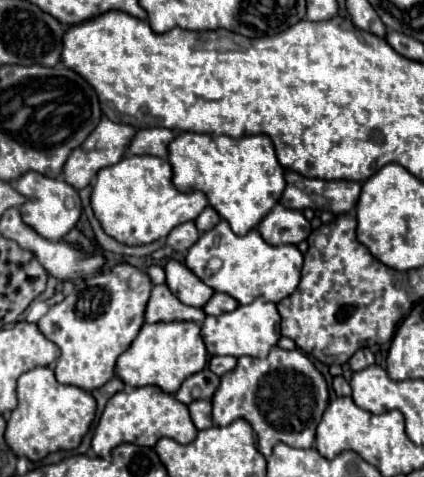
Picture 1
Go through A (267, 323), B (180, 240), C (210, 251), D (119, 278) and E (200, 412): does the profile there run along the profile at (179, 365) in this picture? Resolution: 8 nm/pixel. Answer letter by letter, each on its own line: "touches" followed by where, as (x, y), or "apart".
A: touches (203, 341)
B: apart
C: apart
D: touches (126, 348)
E: apart

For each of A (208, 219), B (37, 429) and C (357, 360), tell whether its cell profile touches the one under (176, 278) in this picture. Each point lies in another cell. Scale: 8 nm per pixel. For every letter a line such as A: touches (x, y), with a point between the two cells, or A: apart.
A: apart
B: apart
C: apart

